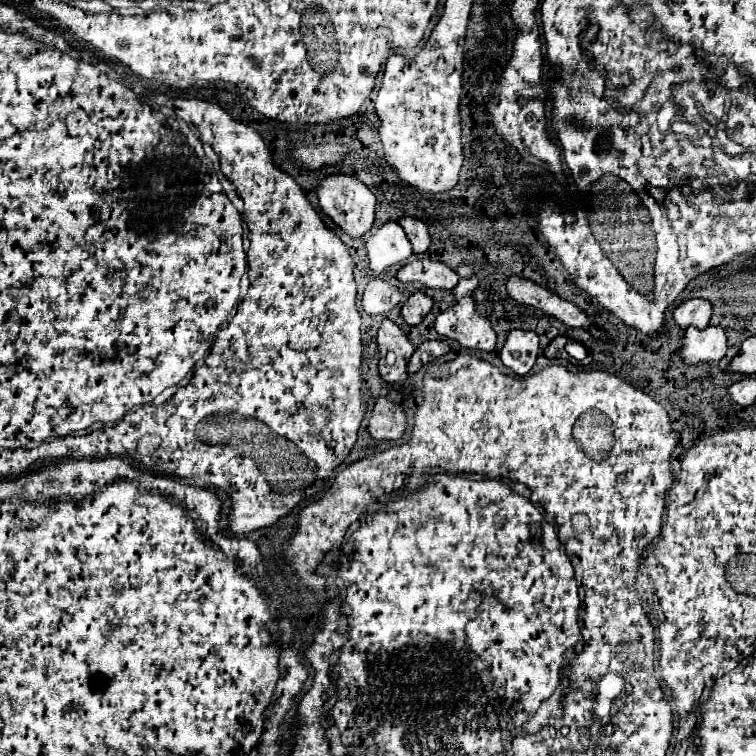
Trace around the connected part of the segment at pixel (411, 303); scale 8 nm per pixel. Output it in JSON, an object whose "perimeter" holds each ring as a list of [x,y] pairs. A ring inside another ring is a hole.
{"perimeter":[[[424,291],[412,293],[408,297],[408,301],[402,305],[402,319],[408,325],[418,325],[428,315],[428,311],[432,309],[432,303],[434,301]]]}

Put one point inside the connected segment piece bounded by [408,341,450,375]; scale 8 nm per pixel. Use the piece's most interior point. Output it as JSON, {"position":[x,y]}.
{"position":[429,350]}

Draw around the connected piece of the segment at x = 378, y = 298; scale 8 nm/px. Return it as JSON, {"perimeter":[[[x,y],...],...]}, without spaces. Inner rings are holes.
{"perimeter":[[[370,279],[362,295],[362,307],[368,315],[378,315],[378,313],[386,313],[392,307],[396,307],[400,299],[402,297],[400,297],[398,287],[390,285],[384,279]]]}

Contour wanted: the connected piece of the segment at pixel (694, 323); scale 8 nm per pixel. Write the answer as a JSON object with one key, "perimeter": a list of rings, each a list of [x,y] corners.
{"perimeter":[[[688,299],[674,309],[674,321],[682,329],[686,327],[704,329],[708,327],[710,317],[712,317],[712,305],[706,299]]]}

